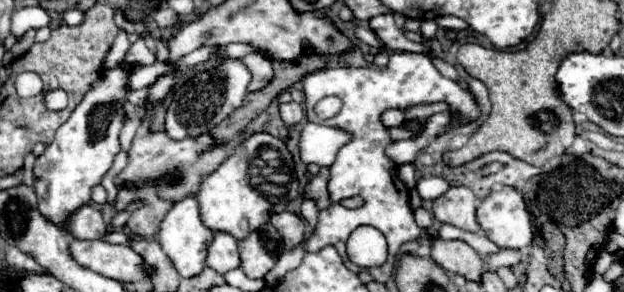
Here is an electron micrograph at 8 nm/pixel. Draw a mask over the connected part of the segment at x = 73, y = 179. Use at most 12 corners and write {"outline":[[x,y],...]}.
{"outline":[[135,63],[105,69],[35,161],[57,225],[119,153]]}

